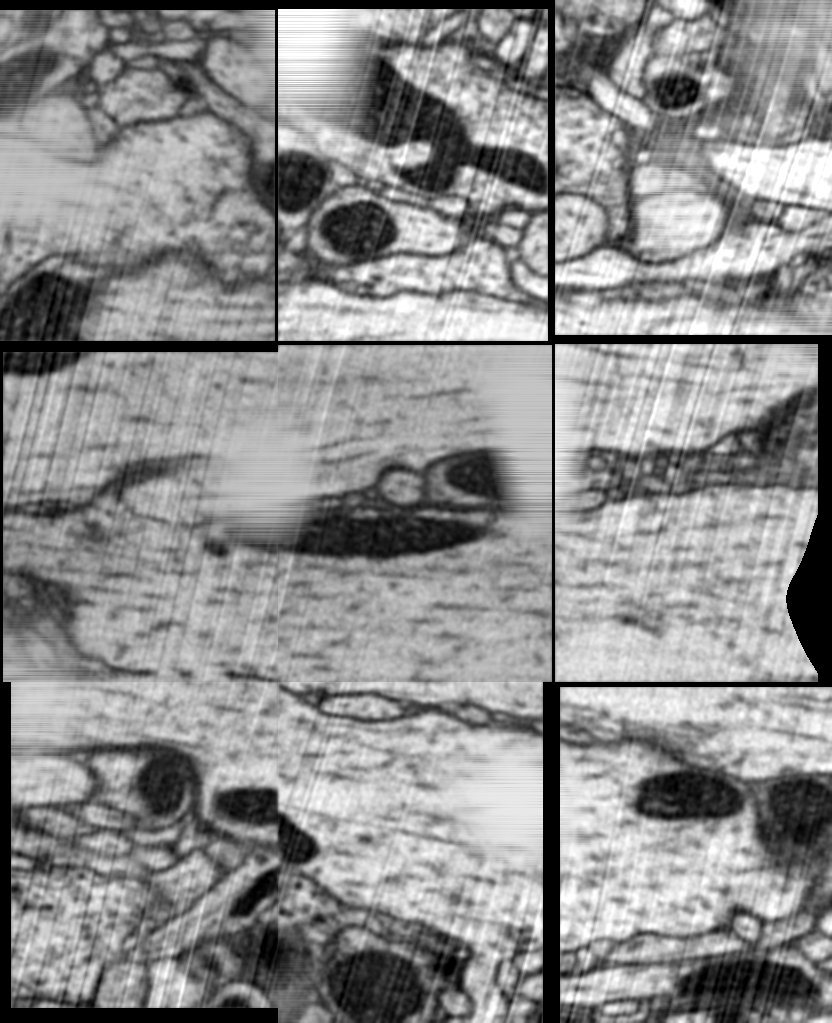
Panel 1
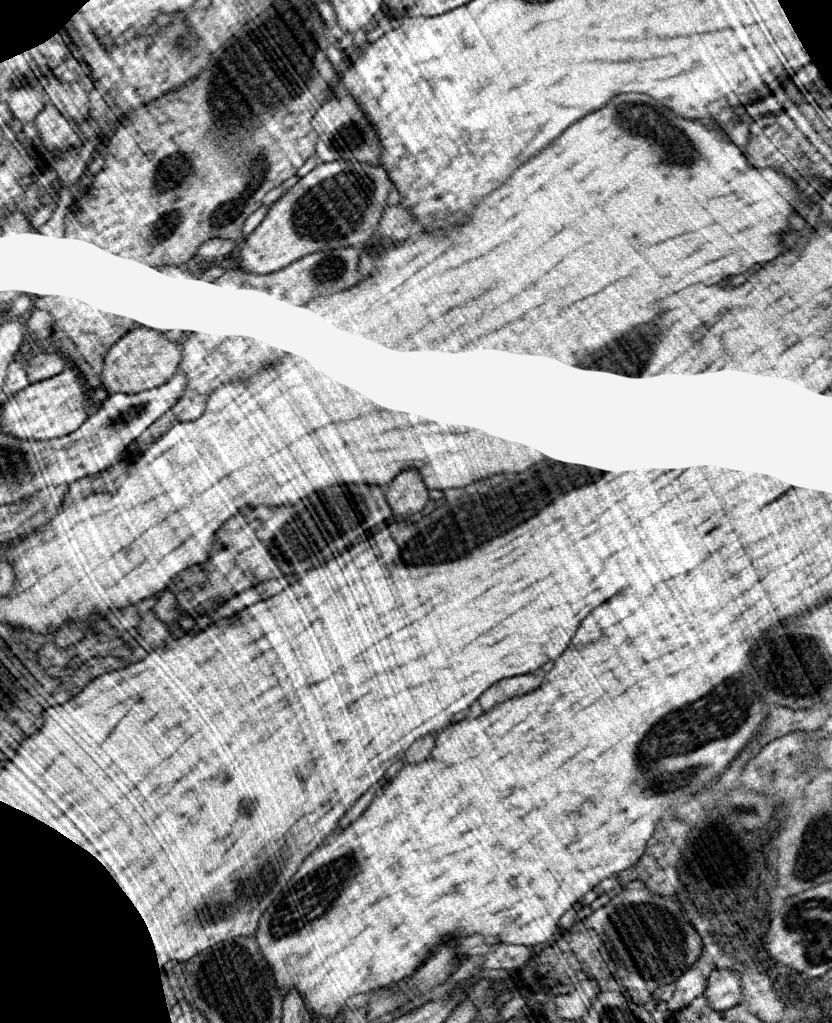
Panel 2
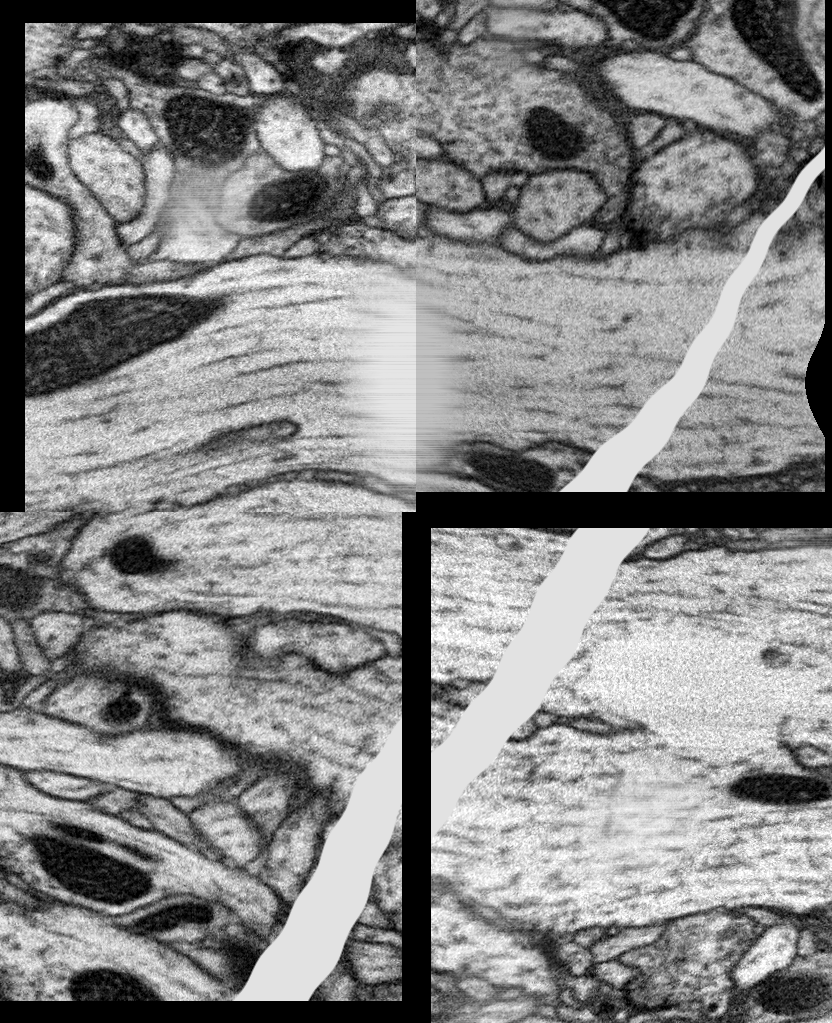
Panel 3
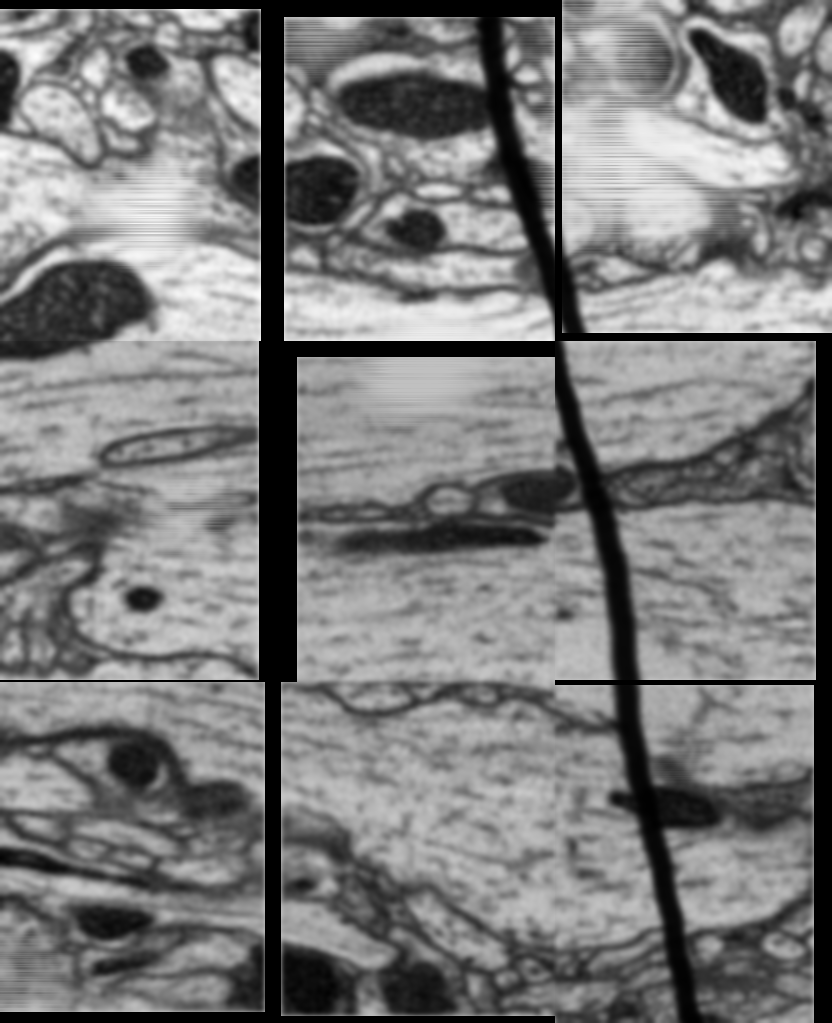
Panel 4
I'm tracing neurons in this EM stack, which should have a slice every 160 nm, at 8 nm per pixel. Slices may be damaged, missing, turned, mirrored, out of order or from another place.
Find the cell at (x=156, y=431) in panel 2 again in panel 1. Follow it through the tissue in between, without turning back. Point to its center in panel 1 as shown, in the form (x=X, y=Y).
(x=482, y=267)

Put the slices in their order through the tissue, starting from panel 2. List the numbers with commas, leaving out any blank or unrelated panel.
2, 1, 4, 3

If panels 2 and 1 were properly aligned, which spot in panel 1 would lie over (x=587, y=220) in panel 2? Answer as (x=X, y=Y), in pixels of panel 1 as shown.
(x=151, y=372)

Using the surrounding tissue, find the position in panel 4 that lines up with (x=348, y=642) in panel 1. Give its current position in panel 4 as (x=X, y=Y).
(x=373, y=649)

